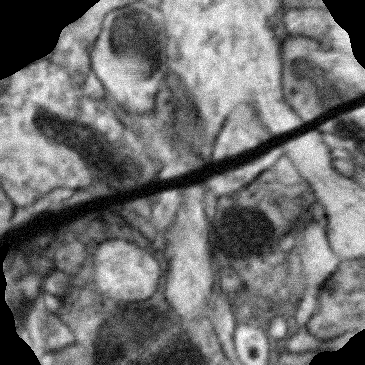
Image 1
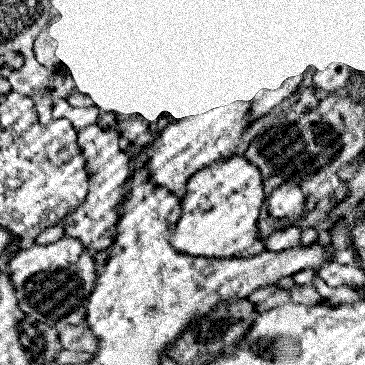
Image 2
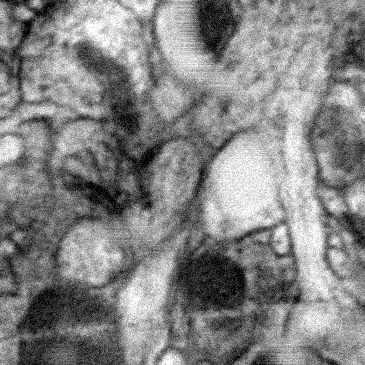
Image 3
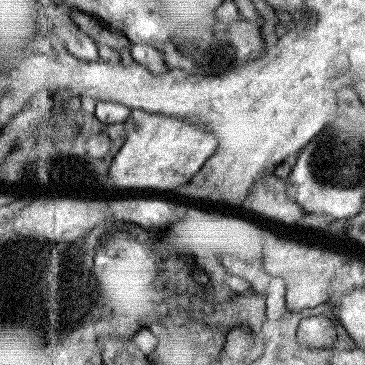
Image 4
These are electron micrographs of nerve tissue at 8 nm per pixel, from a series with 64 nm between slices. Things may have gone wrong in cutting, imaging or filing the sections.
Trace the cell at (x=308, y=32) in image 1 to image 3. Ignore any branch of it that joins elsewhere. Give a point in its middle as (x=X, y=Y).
(x=350, y=71)

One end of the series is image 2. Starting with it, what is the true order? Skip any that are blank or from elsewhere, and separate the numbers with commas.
2, 4, 3, 1

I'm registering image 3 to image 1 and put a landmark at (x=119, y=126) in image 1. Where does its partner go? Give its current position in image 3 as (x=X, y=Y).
(x=151, y=82)

